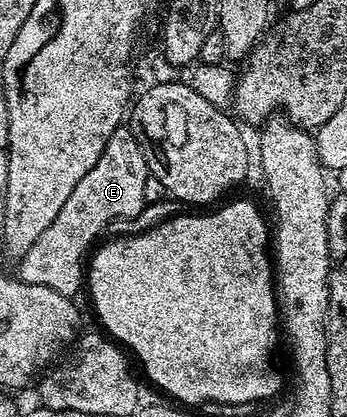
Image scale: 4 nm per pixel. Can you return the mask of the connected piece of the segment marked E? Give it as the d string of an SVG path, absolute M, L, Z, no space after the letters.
M131 128L116 129L106 143L106 151L102 151L102 159L98 159L98 163L94 163L94 167L82 175L82 183L78 183L78 187L70 191L70 199L62 203L58 219L54 219L54 223L50 223L50 227L38 235L34 247L27 249L19 258L19 280L50 287L62 295L75 298L76 292L79 289L81 292L85 284L86 258L97 244L96 236L119 217L136 217L140 212L145 212L142 191L149 176L144 152Z

